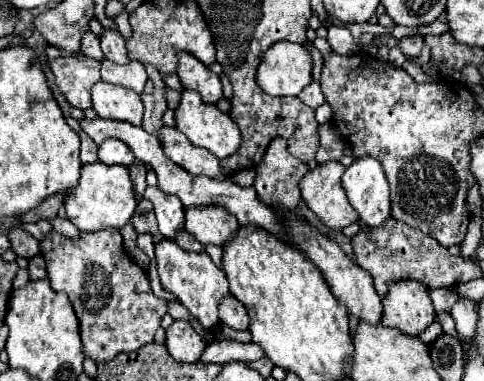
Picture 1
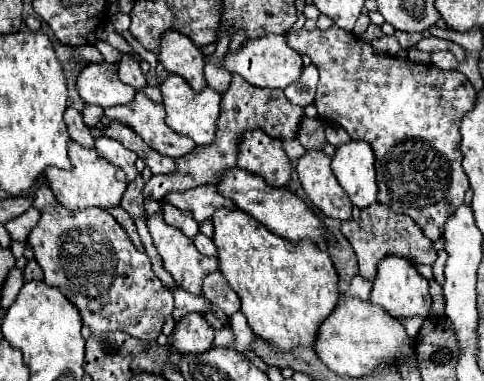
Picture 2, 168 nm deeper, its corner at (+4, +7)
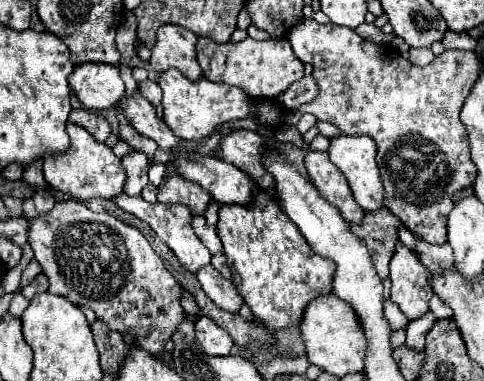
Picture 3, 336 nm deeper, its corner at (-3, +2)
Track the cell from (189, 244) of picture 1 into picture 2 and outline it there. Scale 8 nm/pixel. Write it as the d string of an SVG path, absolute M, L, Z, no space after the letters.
M199 233L195 239L191 239L193 241L193 245L195 245L195 249L197 251L201 251L203 255L217 255L217 249L215 249L215 245L213 245L213 241L211 239L207 239L203 233Z

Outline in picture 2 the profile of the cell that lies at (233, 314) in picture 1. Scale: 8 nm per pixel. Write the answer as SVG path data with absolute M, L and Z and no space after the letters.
M219 271L205 277L205 281L203 281L203 297L207 297L227 317L237 313L239 307L241 307L237 293L229 287L229 283L225 281L225 277Z

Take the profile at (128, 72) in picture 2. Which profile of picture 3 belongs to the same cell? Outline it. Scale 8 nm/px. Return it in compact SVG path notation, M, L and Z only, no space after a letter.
M144 82L144 84L140 84L140 92L144 94L144 98L150 102L150 104L154 104L154 106L158 106L160 104L160 100L162 100L162 90L160 90L160 86L156 84L156 82Z

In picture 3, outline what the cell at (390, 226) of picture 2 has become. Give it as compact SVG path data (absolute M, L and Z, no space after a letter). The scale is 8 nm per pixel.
M386 208L366 212L360 224L352 224L352 230L366 240L372 260L376 264L376 272L382 280L386 280L388 276L388 262L392 258L394 244L398 242L398 226L400 220Z

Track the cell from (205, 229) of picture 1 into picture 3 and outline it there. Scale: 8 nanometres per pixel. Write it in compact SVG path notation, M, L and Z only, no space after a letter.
M170 176L158 186L158 202L186 204L192 210L192 214L204 214L210 200L212 196L202 186L178 176Z

